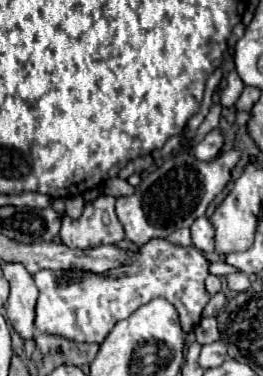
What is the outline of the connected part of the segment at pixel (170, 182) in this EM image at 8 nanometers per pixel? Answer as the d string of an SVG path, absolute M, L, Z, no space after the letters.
M229 150L217 160L197 162L191 152L187 152L183 158L169 158L149 172L135 188L135 194L117 198L117 218L125 228L125 240L139 246L151 238L167 238L173 230L189 228L195 218L205 214L211 200L231 180L231 168L237 164L239 156L239 150Z

